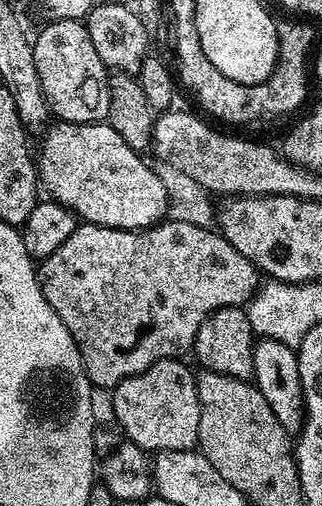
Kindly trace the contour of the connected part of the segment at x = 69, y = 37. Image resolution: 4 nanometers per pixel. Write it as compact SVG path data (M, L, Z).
M51 20L33 38L34 58L36 59L36 75L40 75L40 87L50 105L51 114L59 122L67 121L73 125L92 125L106 121L108 115L108 99L110 98L111 74L96 53L95 44L87 26L82 21Z

